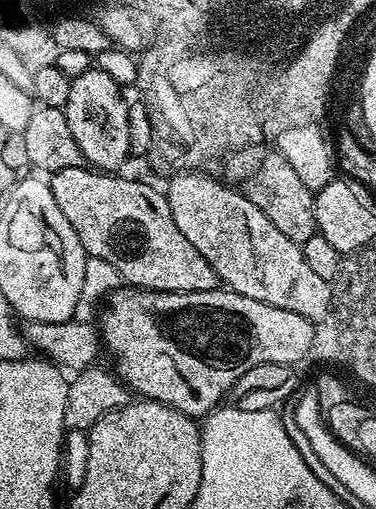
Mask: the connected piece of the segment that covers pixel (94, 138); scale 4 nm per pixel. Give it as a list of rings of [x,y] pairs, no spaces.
[[[97,65],[73,76],[68,89],[68,101],[64,108],[68,129],[80,145],[83,160],[91,168],[103,173],[114,173],[132,155],[130,150],[130,109],[128,99],[122,96],[123,88]]]

